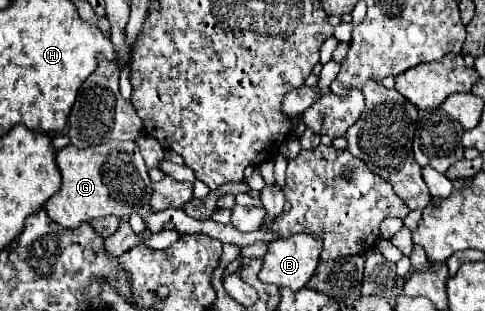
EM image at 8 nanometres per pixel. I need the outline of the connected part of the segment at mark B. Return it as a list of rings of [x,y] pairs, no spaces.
[[[295,234],[269,244],[263,258],[263,268],[259,278],[279,288],[287,286],[293,292],[301,290],[313,276],[319,256],[323,250],[323,240],[319,236]]]

